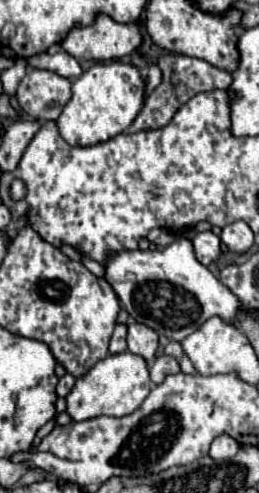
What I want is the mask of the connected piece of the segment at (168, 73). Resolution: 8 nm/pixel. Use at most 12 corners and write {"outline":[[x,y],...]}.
{"outline":[[160,55],[162,83],[126,129],[160,129],[200,91],[232,73],[186,55]]}

